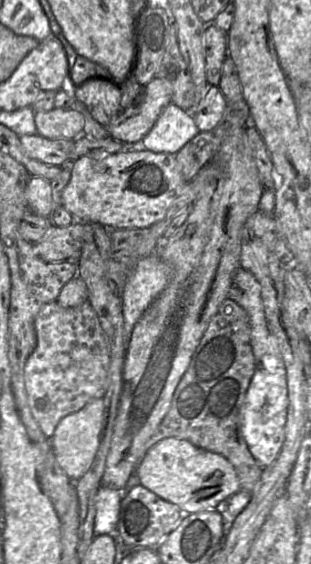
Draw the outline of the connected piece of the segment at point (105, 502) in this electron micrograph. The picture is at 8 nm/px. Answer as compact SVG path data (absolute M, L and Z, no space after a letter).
M99 488L95 497L95 537L109 535L109 533L116 531L123 496L124 490Z

